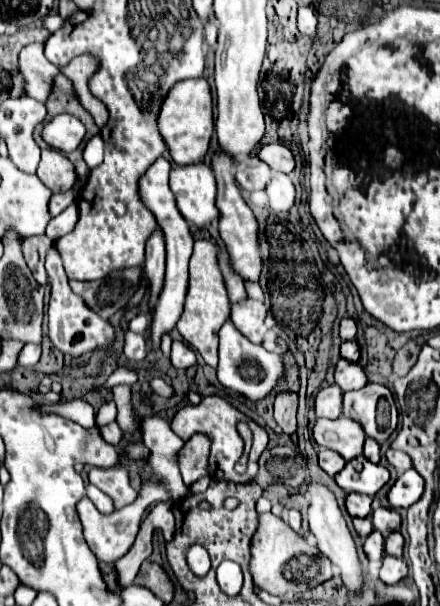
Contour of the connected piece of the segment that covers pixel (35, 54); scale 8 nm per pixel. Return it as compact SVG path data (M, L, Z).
M28 44L20 52L20 70L26 80L26 94L46 102L52 94L58 68L44 58L44 44Z

